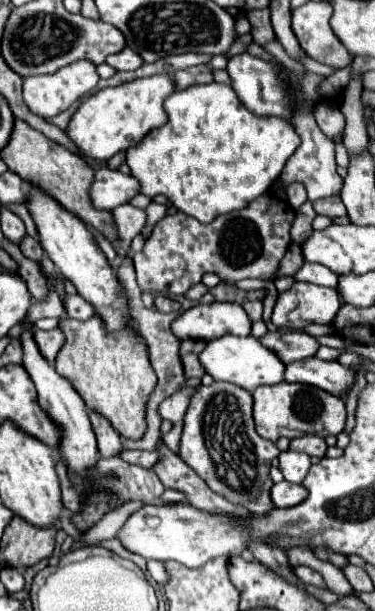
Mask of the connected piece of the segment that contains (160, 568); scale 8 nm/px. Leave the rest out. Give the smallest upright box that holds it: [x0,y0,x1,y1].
[148,561,168,583]

